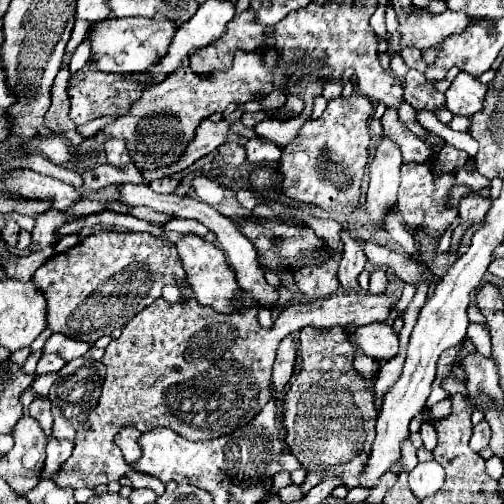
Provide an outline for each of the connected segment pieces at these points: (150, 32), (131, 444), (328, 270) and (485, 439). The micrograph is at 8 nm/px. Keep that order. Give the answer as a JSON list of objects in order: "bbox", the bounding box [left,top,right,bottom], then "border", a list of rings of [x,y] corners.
[{"bbox":[88,16,174,74],"border":[[[156,16],[156,20],[136,20],[136,18],[108,18],[104,22],[92,24],[88,28],[92,56],[90,62],[100,72],[114,74],[134,74],[144,72],[150,64],[154,64],[160,56],[164,56],[168,44],[174,36],[174,24],[164,20],[164,16]]]},{"bbox":[116,428,142,466],"border":[[[126,428],[120,434],[116,434],[116,444],[120,446],[120,450],[122,450],[122,454],[130,466],[134,466],[142,458],[138,438],[140,438],[140,432],[136,428]]]},{"bbox":[294,254,340,300],"border":[[[340,254],[332,256],[330,260],[326,260],[316,268],[302,268],[300,272],[294,272],[298,290],[310,300],[330,296],[332,292],[338,290],[338,280],[336,280],[338,264],[340,264]]]},{"bbox":[470,420,490,454],"border":[[[482,420],[478,426],[474,426],[474,434],[470,438],[470,448],[480,454],[488,446],[488,442],[490,442],[490,426],[486,420]]]}]

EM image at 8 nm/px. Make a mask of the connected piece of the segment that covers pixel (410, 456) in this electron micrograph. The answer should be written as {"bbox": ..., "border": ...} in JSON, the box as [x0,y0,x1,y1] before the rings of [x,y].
{"bbox":[398,440,418,476],"border":[[[406,440],[406,442],[404,442],[404,452],[402,452],[402,468],[400,468],[398,476],[404,474],[404,472],[410,472],[416,464],[418,464],[418,460],[416,460],[416,450],[414,450],[414,446],[410,444],[410,440]]]}

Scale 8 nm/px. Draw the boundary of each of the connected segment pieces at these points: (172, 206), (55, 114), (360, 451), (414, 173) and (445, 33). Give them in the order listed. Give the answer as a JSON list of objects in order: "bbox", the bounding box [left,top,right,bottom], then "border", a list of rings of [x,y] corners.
[{"bbox":[120,184,278,308],"border":[[[122,184],[120,192],[122,192],[122,198],[126,200],[128,206],[150,206],[150,208],[154,208],[158,212],[174,214],[176,218],[192,218],[192,220],[202,222],[206,228],[210,228],[216,234],[216,238],[220,242],[218,246],[224,250],[224,254],[228,258],[228,264],[232,266],[232,270],[236,274],[236,280],[238,280],[240,288],[244,288],[246,292],[250,292],[252,294],[252,300],[256,304],[260,304],[260,308],[272,308],[278,302],[278,290],[266,282],[264,272],[258,268],[254,246],[250,244],[248,238],[240,236],[236,232],[236,226],[232,224],[232,220],[228,220],[226,216],[222,216],[218,210],[214,210],[212,206],[208,206],[208,204],[196,200],[196,198],[178,198],[174,194],[158,194],[158,192],[152,192],[152,188],[146,186],[146,184],[142,184],[142,186],[138,186],[138,184]]]},{"bbox":[44,70,86,148],"border":[[[60,70],[60,74],[54,80],[54,88],[52,88],[52,104],[44,116],[44,126],[52,132],[58,132],[58,136],[64,136],[68,140],[68,144],[72,148],[80,146],[86,136],[80,136],[76,130],[76,124],[68,118],[70,112],[70,102],[68,102],[68,70]]]},{"bbox":[284,328,378,490],"border":[[[302,328],[302,366],[284,400],[284,430],[290,452],[306,472],[340,476],[348,490],[354,488],[360,478],[360,468],[364,468],[364,460],[368,460],[378,418],[374,390],[368,388],[352,368],[352,348],[354,344],[348,342],[344,328]]]},{"bbox":[398,160,470,240],"border":[[[428,160],[426,164],[402,164],[400,172],[402,172],[402,184],[398,190],[398,212],[402,214],[404,226],[410,230],[422,230],[424,234],[438,240],[454,222],[458,214],[458,204],[462,198],[470,194],[468,192],[470,188],[454,184],[454,174],[434,178],[432,160]]]},{"bbox":[398,8,472,50],"border":[[[410,8],[406,24],[398,26],[400,50],[428,50],[446,38],[464,32],[470,22],[472,18],[468,18],[464,12],[452,12],[448,8],[442,14],[430,14],[426,8]]]}]

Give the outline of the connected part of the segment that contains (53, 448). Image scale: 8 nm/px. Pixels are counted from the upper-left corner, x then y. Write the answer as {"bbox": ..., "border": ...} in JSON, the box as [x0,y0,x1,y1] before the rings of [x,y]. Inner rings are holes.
{"bbox":[44,440,74,478],"border":[[[50,440],[48,442],[48,458],[46,458],[46,466],[44,466],[44,476],[50,478],[54,476],[62,464],[68,460],[74,444],[70,440]]]}

